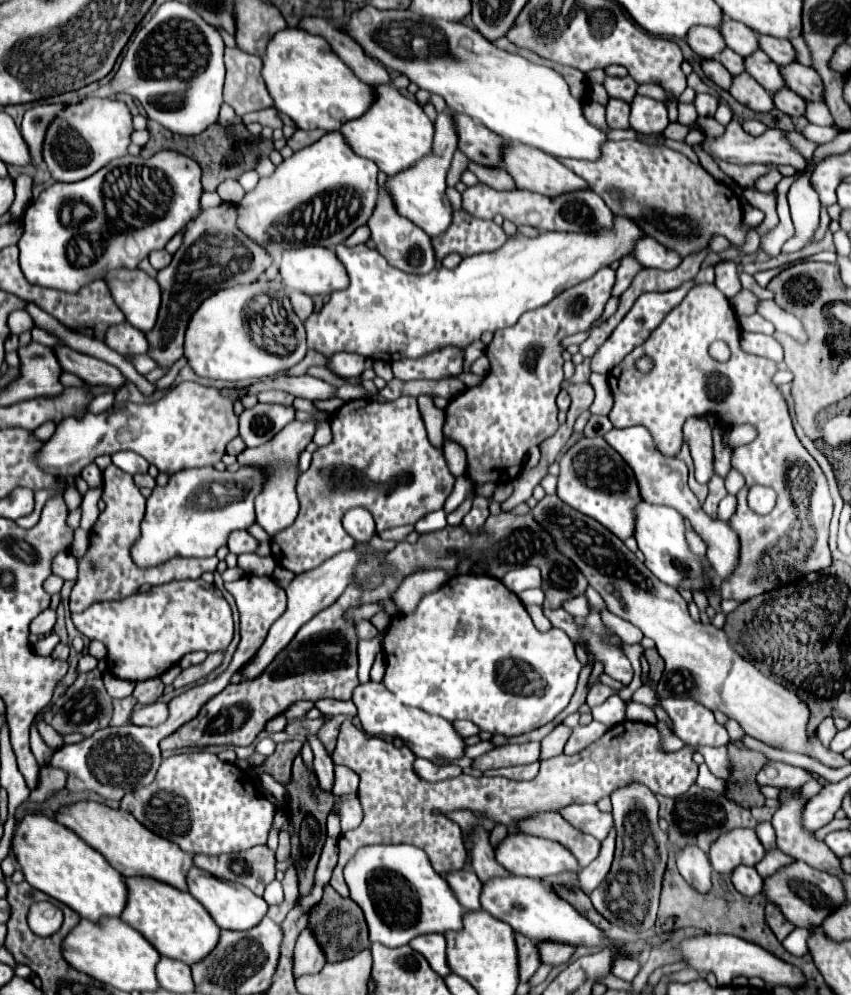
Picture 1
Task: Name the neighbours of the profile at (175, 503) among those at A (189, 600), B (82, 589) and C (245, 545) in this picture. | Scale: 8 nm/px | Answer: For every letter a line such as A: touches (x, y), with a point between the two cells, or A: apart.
A: apart
B: touches (163, 561)
C: touches (233, 531)

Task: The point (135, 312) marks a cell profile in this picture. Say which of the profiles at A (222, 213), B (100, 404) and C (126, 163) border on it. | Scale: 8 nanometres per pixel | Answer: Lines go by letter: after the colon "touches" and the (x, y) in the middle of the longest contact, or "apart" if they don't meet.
A: touches (159, 305)
B: apart
C: touches (119, 270)

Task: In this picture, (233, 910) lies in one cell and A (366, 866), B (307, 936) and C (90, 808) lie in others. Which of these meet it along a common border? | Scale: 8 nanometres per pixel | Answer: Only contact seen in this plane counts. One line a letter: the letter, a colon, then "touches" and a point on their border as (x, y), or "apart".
A: apart
B: apart
C: touches (186, 877)

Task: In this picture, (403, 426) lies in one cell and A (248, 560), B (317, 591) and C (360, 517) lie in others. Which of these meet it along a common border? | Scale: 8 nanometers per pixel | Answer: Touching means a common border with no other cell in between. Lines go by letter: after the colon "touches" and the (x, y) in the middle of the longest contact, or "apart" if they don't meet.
A: touches (274, 559)
B: touches (326, 560)
C: touches (353, 507)

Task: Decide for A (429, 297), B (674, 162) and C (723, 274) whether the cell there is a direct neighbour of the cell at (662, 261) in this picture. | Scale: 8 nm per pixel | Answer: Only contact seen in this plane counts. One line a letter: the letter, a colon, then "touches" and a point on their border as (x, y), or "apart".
A: touches (633, 244)
B: touches (663, 246)
C: apart

